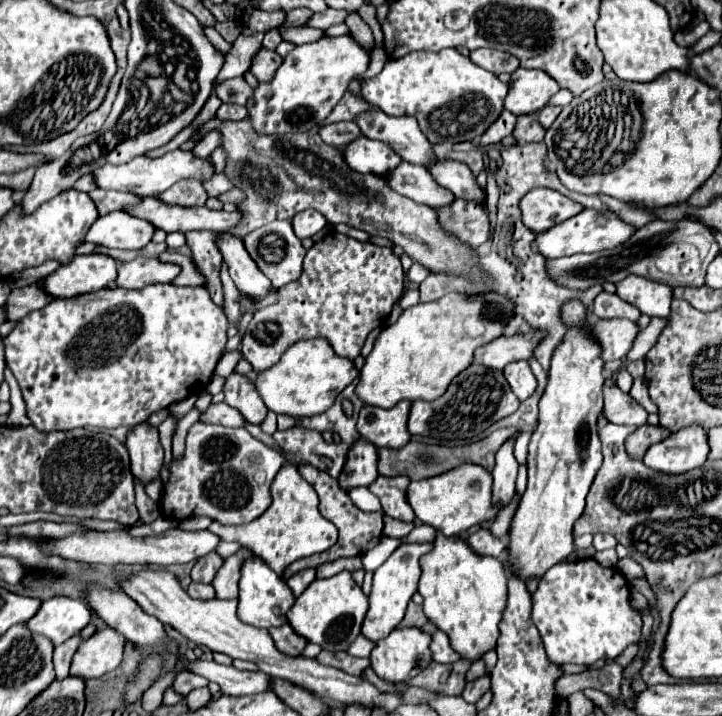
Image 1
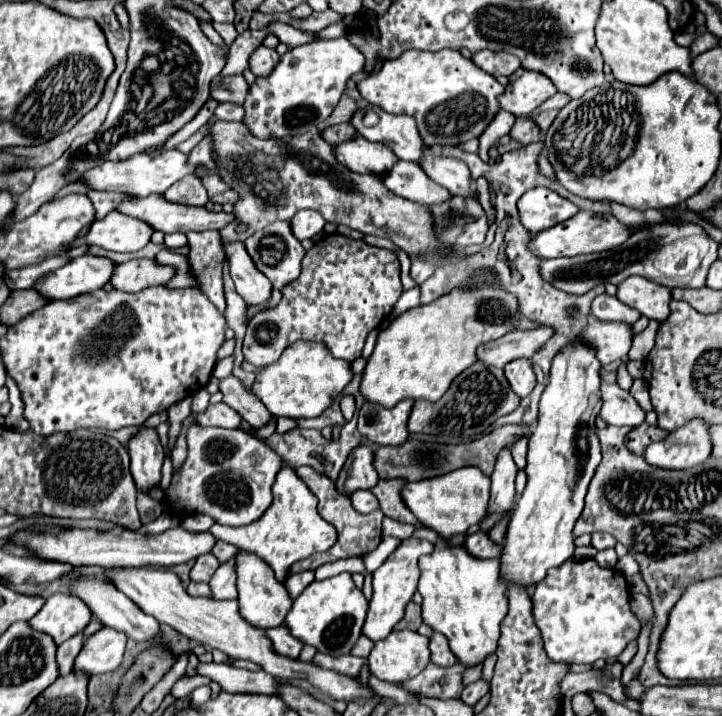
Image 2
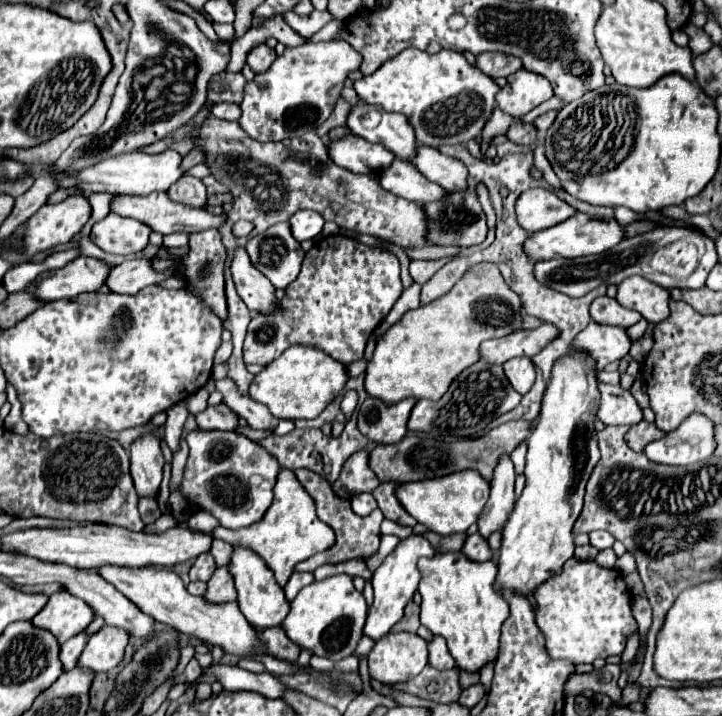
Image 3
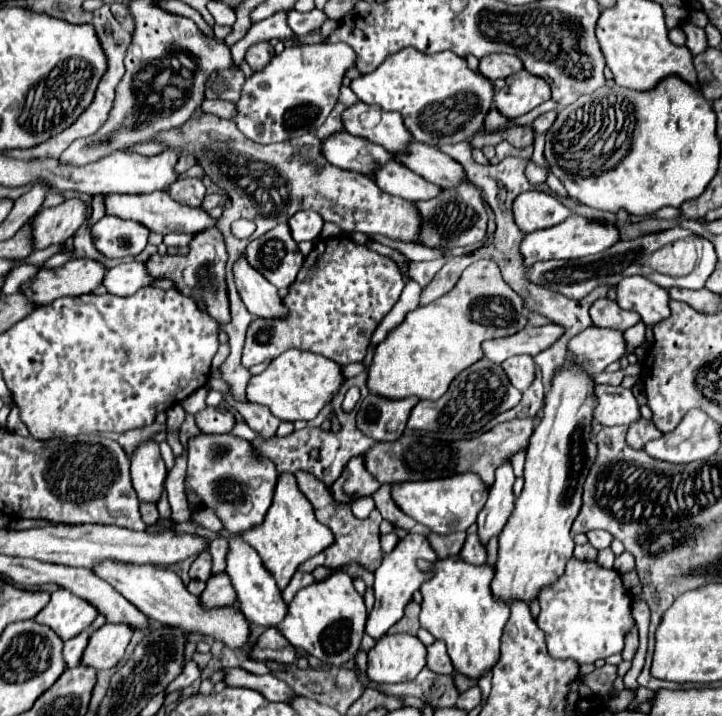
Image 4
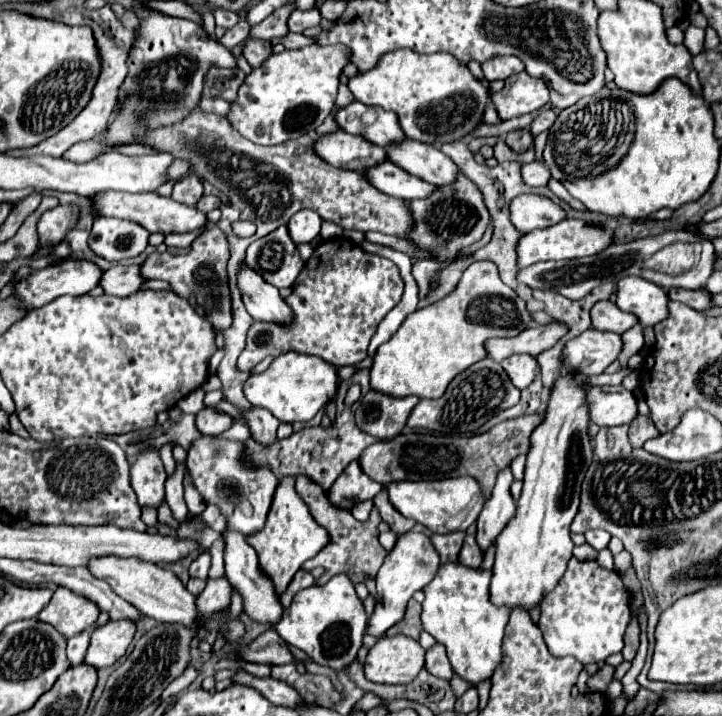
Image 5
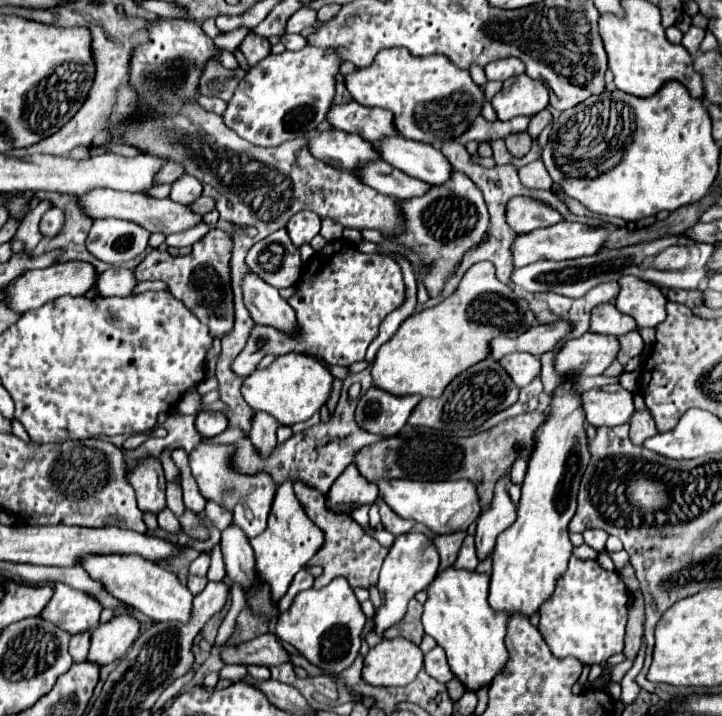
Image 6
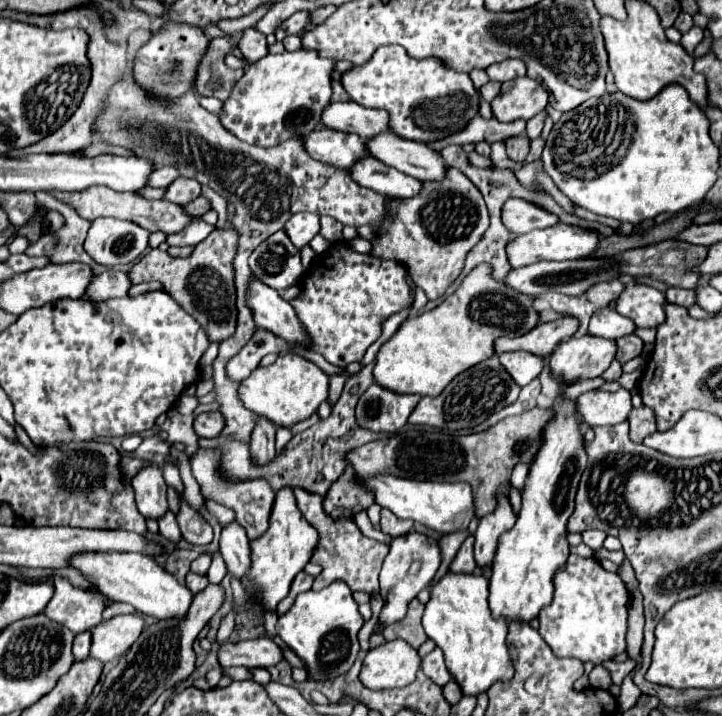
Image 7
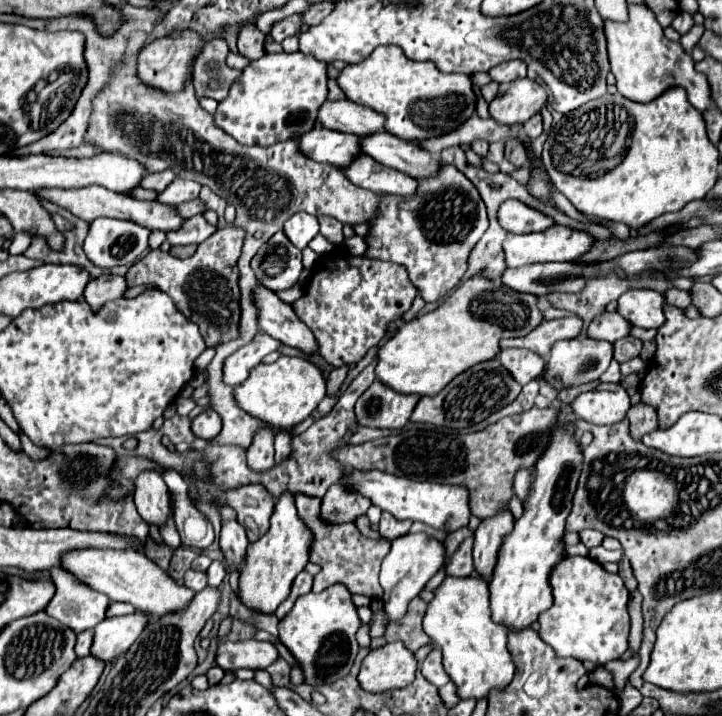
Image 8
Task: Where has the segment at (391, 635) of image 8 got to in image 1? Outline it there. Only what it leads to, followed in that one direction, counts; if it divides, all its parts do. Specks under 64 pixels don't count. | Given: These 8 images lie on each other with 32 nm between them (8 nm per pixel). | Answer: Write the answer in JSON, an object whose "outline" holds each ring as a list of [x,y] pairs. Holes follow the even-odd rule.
{"outline":[[[410,602],[408,604],[408,610],[406,610],[406,616],[404,616],[404,620],[398,624],[400,628],[406,628],[406,626],[416,626],[416,628],[420,628],[422,624],[426,624],[426,618],[424,618],[424,614],[422,614],[422,606],[418,606],[418,604],[414,604],[414,602]]]}

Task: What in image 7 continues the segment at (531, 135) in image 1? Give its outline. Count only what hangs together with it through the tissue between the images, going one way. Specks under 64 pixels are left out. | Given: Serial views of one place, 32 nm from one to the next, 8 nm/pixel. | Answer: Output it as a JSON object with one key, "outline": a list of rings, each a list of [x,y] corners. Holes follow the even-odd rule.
{"outline":[[[526,136],[506,140],[506,154],[514,162],[524,162],[528,156],[528,150],[530,150],[530,140]]]}

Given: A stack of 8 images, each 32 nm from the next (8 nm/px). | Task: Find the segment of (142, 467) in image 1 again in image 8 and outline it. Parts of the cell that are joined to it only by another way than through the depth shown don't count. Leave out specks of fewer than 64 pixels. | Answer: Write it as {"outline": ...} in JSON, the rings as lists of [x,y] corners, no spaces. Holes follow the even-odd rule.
{"outline":[[[146,470],[146,474],[138,476],[136,492],[134,492],[134,504],[140,514],[140,518],[150,524],[162,528],[166,520],[170,518],[170,496],[168,488],[160,474],[154,474]]]}

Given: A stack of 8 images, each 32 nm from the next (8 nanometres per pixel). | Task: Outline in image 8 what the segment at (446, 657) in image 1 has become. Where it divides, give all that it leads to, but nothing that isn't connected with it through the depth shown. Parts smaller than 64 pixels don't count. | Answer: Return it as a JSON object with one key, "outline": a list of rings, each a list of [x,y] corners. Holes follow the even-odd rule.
{"outline":[[[432,648],[432,652],[426,656],[426,660],[420,664],[420,672],[422,676],[434,684],[436,688],[444,686],[448,682],[446,672],[442,670],[442,652],[438,648]]]}

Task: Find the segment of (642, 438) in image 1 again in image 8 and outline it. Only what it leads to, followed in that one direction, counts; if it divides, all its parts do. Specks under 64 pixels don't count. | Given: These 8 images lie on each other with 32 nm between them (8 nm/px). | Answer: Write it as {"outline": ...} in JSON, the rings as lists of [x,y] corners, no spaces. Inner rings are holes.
{"outline":[[[634,404],[628,410],[628,420],[630,420],[630,434],[632,438],[642,438],[644,434],[648,434],[650,430],[658,428],[658,414],[654,410],[654,406],[650,404]]]}

